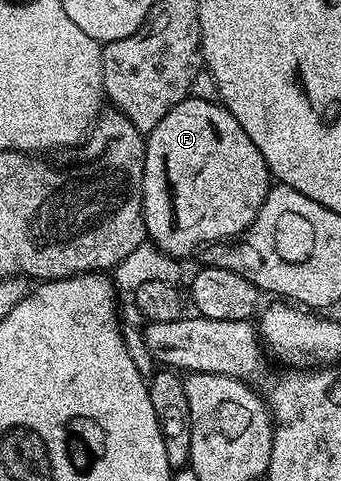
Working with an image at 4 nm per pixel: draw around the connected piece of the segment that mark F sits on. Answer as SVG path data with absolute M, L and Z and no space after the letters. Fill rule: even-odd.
M187 97L145 139L145 163L143 164L143 192L141 203L145 209L145 233L148 241L162 254L185 260L194 250L214 243L224 242L244 232L255 220L271 185L271 175L259 148L251 144L251 136L243 132L239 120L218 102L208 102Z

